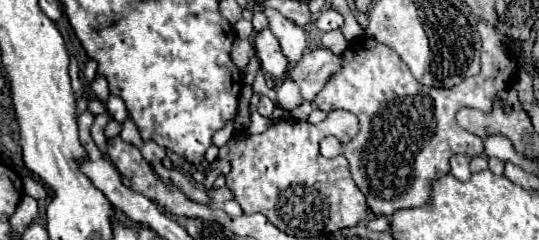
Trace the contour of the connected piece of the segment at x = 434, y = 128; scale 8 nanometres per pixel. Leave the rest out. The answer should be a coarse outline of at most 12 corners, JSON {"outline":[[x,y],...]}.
{"outline":[[483,21],[481,71],[425,89],[391,47],[349,43],[319,109],[375,215],[427,203],[455,153],[461,107],[491,111],[517,67]]}

